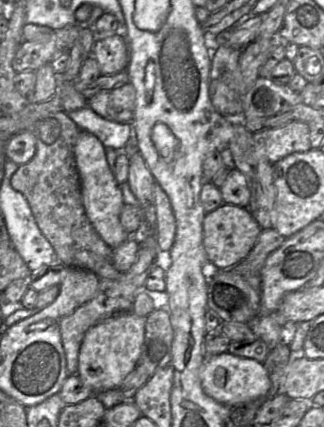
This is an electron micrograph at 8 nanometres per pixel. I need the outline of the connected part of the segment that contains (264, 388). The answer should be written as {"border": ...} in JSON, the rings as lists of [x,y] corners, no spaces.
{"border":[[[227,352],[207,356],[201,368],[200,380],[204,392],[209,397],[230,408],[240,403],[266,397],[270,389],[270,379],[263,363]]]}

